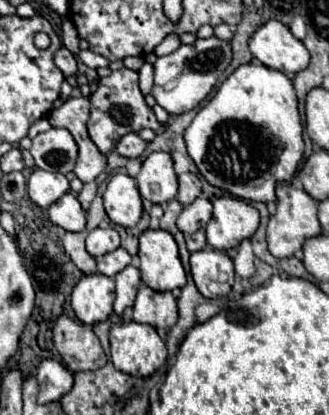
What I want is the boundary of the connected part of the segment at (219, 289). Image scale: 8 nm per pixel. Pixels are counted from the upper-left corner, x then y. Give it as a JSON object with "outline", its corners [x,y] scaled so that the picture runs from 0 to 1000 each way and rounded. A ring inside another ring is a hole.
{"outline":[[[629,595],[617,605],[581,610],[581,663],[617,716],[681,716],[708,692],[708,629],[690,610]]]}

